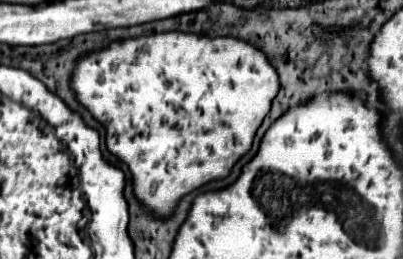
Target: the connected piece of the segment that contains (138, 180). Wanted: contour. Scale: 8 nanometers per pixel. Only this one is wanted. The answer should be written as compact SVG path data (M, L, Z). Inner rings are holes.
M177 31L141 35L135 39L121 39L121 41L113 41L113 45L109 45L105 49L97 49L97 53L87 53L85 57L77 59L77 65L73 67L73 77L71 77L69 85L75 91L75 99L93 115L93 119L97 119L105 127L105 145L107 145L109 153L113 153L119 161L123 161L129 167L131 181L133 181L133 195L157 219L173 215L179 201L187 193L195 191L215 179L217 181L225 179L231 173L233 165L245 153L249 153L249 149L253 145L253 137L255 137L259 125L263 123L263 119L267 117L267 113L271 111L273 97L279 93L277 71L273 69L271 61L265 57L265 53L261 49L249 45L247 41L235 41L235 37L201 37L197 33L177 33Z

